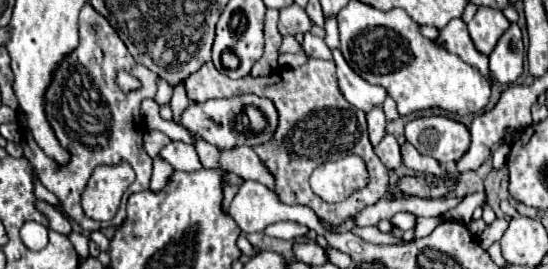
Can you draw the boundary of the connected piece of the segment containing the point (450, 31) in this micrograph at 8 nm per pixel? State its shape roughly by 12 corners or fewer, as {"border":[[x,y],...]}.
{"border":[[458,17],[436,39],[450,53],[490,79],[488,57],[480,53]]}

